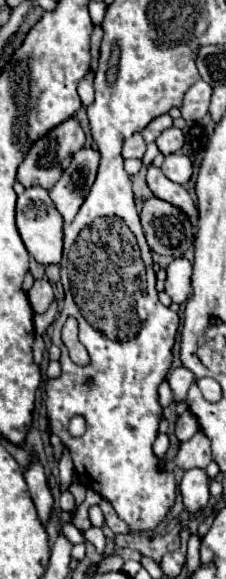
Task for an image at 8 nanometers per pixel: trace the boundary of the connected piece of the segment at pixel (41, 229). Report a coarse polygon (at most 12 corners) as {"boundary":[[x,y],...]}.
{"boundary":[[44,187],[18,195],[16,225],[42,265],[62,259],[64,223]]}

